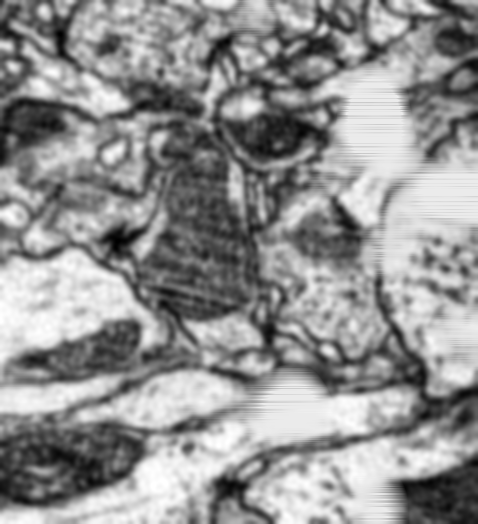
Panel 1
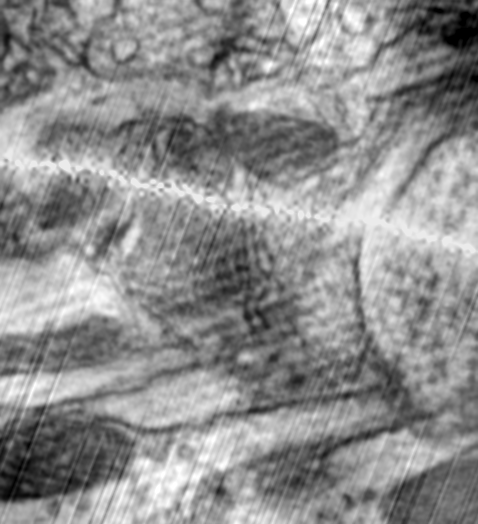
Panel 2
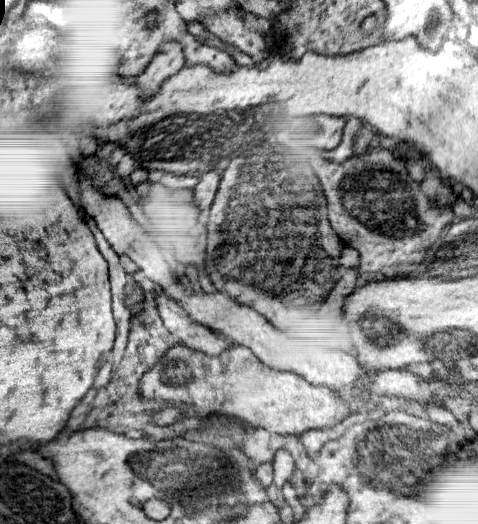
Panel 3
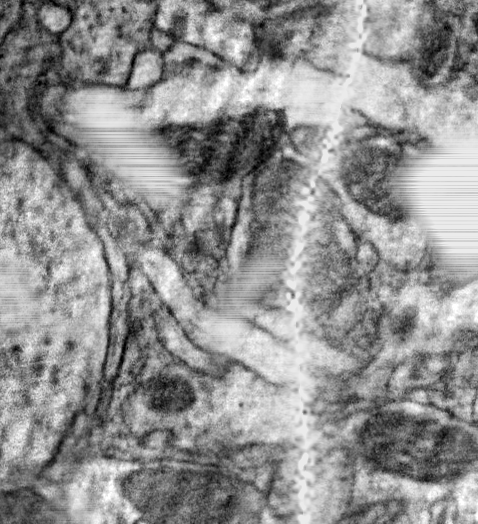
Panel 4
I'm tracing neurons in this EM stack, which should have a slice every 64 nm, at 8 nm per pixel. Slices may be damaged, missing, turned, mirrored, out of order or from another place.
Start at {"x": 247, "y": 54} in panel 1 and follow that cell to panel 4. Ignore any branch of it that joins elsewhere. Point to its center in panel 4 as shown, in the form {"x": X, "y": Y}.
{"x": 113, "y": 15}

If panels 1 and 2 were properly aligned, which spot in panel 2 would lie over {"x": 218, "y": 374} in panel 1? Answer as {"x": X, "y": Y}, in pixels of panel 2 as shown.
{"x": 214, "y": 375}

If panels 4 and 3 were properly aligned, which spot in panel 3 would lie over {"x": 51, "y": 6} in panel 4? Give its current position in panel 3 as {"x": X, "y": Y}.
{"x": 58, "y": 1}

